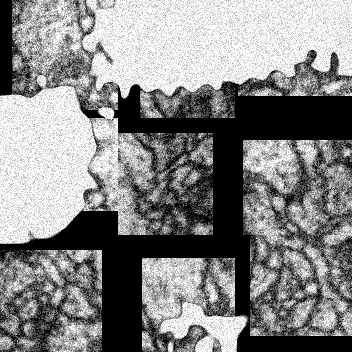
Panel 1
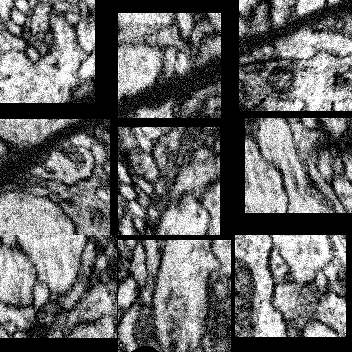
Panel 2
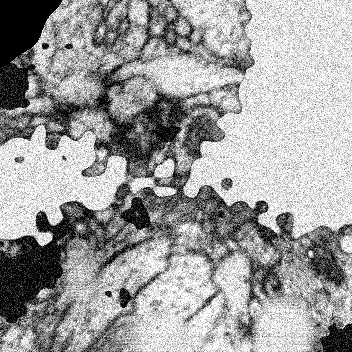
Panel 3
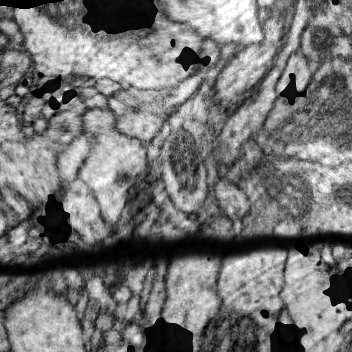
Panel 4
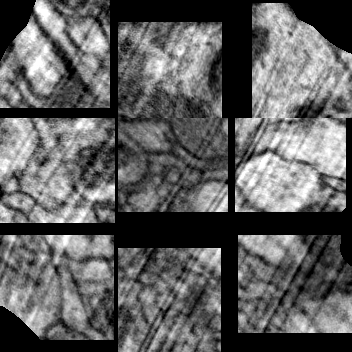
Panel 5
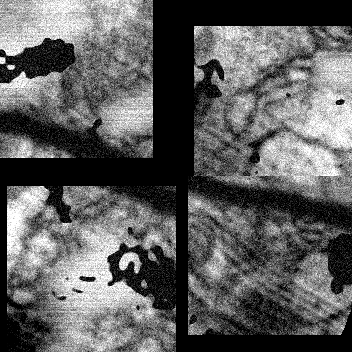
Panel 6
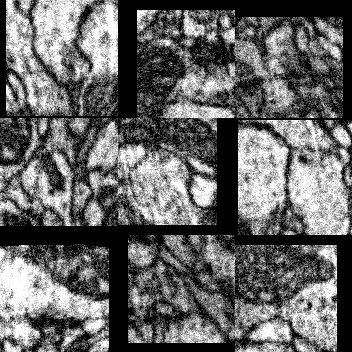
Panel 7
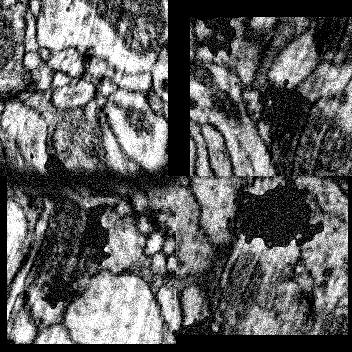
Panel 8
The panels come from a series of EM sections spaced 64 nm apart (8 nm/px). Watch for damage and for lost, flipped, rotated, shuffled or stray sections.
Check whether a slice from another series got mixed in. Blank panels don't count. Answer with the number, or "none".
1

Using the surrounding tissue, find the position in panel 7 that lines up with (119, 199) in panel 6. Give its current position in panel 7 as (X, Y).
(312, 37)

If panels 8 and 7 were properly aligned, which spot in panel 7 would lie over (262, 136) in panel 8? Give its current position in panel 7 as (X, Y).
(89, 221)

